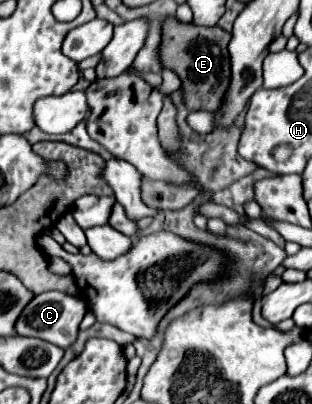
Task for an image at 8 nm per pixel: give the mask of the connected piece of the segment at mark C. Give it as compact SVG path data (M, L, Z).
M44 292L32 298L32 302L24 308L16 322L16 332L20 336L34 336L34 338L44 338L60 348L68 348L76 342L78 336L78 326L84 318L88 308L84 308L84 302L78 300L76 296L62 294L62 292Z

